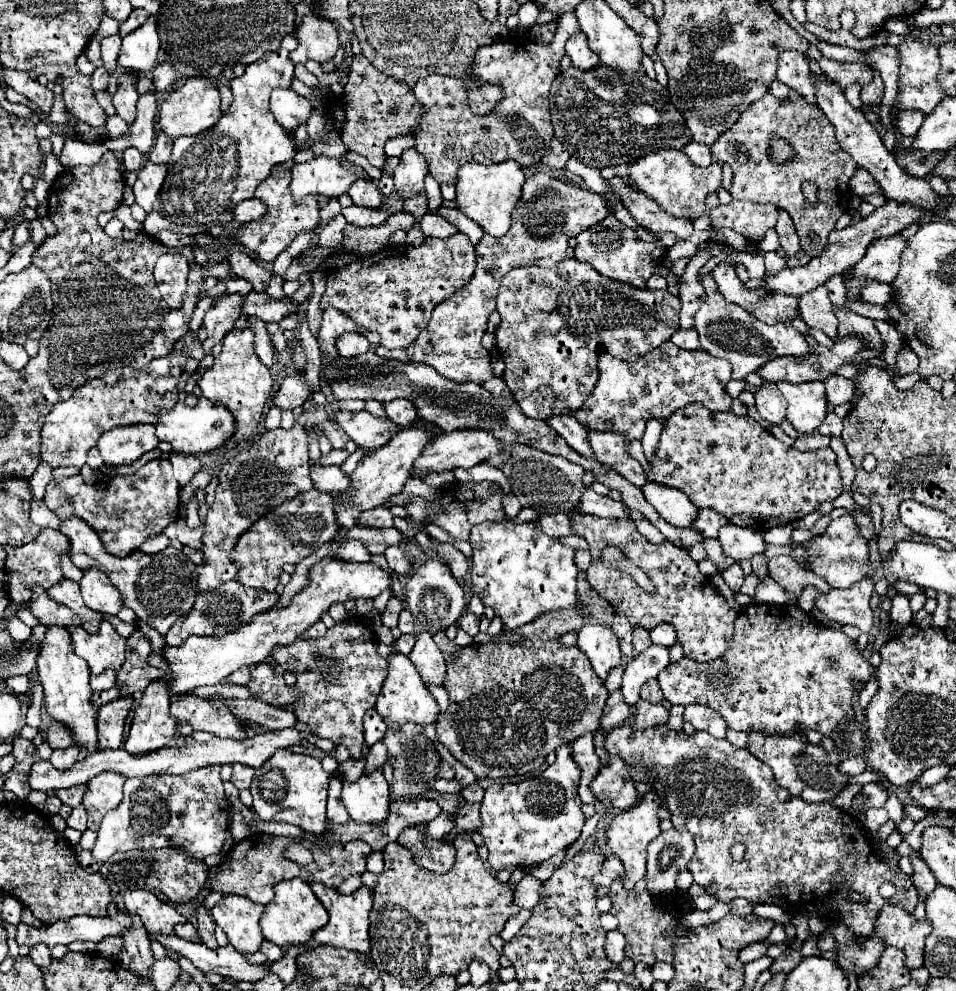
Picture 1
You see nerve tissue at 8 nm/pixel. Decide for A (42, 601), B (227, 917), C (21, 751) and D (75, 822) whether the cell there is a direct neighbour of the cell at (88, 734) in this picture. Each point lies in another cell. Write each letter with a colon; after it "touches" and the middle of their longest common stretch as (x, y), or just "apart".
A: touches (58, 625)
B: apart
C: apart
D: apart

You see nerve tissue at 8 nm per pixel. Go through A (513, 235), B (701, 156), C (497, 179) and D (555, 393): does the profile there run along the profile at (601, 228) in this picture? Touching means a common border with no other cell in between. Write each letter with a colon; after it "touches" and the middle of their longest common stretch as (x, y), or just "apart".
A: touches (592, 225)
B: apart
C: apart
D: touches (605, 275)

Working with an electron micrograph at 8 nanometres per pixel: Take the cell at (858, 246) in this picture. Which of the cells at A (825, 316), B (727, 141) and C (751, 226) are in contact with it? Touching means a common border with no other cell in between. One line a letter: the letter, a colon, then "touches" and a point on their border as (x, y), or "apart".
A: touches (812, 290)
B: touches (825, 246)
C: apart

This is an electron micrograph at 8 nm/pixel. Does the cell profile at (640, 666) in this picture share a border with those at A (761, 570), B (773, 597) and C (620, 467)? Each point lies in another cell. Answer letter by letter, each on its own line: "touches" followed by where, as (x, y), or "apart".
A: apart
B: apart
C: apart

